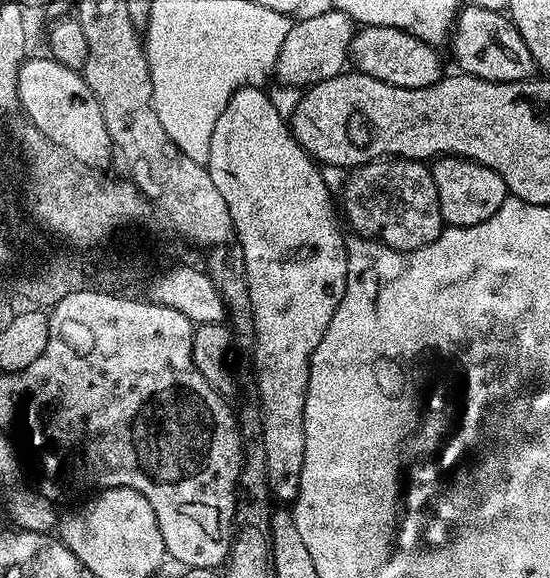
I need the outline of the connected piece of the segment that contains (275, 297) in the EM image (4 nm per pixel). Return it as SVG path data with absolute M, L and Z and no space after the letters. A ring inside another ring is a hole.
M241 87L230 101L227 108L220 113L216 127L212 129L211 145L209 146L208 157L204 164L210 172L212 182L216 184L216 189L220 189L220 194L224 196L224 201L228 205L228 213L232 213L234 222L234 233L237 246L242 246L240 258L242 267L246 271L248 281L248 293L252 301L252 313L254 314L254 379L258 382L257 402L262 409L262 440L264 441L264 465L266 466L266 476L270 486L270 494L275 500L283 499L283 504L293 504L300 489L300 469L304 469L304 397L308 393L308 373L310 372L310 358L324 338L324 333L328 333L328 321L332 321L332 313L336 313L336 305L340 305L340 297L344 297L344 289L348 285L348 257L346 256L347 236L342 235L343 224L340 222L340 215L334 212L336 209L336 199L332 194L330 186L324 181L322 167L315 160L311 159L302 146L296 141L294 132L290 130L290 124L279 113L274 104L273 98L264 93L265 90L259 87Z

